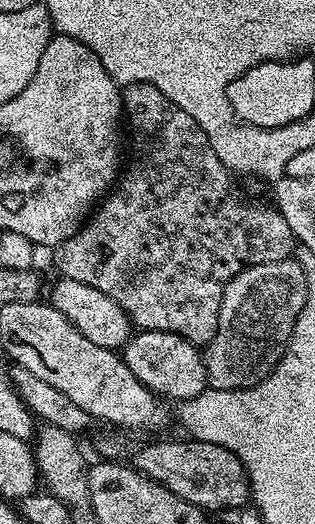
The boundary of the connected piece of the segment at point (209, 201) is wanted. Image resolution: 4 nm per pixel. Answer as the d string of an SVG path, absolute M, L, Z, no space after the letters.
M134 82L122 87L121 93L123 95L122 117L125 119L125 130L126 133L127 130L131 133L131 155L128 158L126 155L125 165L122 167L113 189L91 217L84 222L83 227L73 236L69 236L69 240L60 242L58 246L54 247L55 266L59 269L58 273L62 277L81 280L81 284L89 284L89 288L97 288L97 292L105 292L105 296L115 300L127 313L132 327L139 330L173 332L203 348L213 340L213 336L217 332L223 290L229 284L229 280L233 280L233 276L237 276L237 272L241 272L253 264L269 264L273 260L292 257L297 239L295 233L289 228L285 216L281 216L278 208L271 204L266 206L263 202L254 202L253 199L246 198L235 187L236 179L231 171L224 166L223 161L219 159L217 152L213 152L213 148L209 144L205 132L197 124L197 120L193 120L193 116L189 116L189 112L185 112L185 108L177 108L177 104L173 104L173 100L169 100L169 96L165 96L165 92L161 92L161 88L148 82Z

